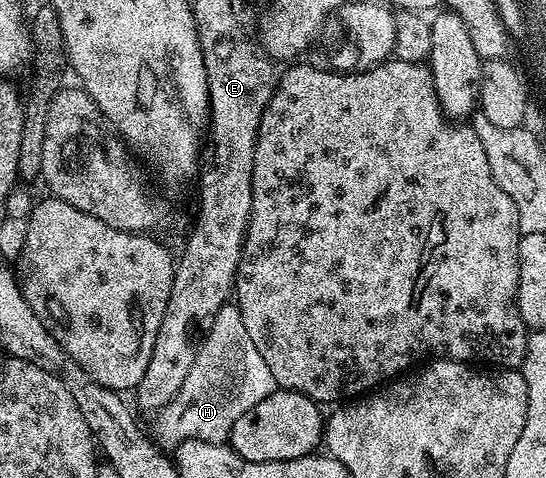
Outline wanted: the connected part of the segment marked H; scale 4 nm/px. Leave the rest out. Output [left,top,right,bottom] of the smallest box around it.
[151,302,278,449]

